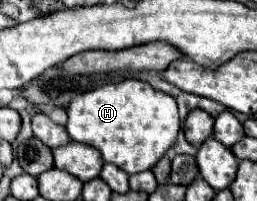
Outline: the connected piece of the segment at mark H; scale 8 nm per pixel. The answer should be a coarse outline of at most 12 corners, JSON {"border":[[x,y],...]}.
{"border":[[122,80],[74,96],[66,130],[126,174],[172,148],[170,94]]}

